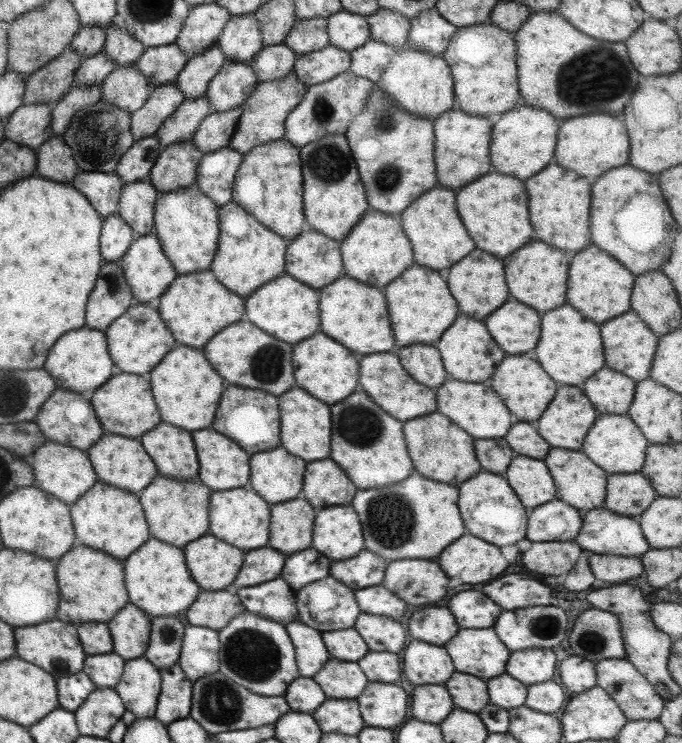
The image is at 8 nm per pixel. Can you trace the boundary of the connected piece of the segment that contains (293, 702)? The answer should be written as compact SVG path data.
M297 677L290 682L283 697L289 710L310 715L326 699L319 685L307 677Z

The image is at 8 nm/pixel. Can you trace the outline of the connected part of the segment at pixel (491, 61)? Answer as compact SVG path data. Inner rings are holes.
M487 23L459 27L442 54L442 60L449 66L453 81L453 94L459 109L469 115L488 117L495 120L501 113L509 111L520 103L517 88L516 48L512 34Z

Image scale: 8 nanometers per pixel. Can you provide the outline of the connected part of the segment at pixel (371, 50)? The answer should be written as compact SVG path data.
M369 39L350 53L350 70L353 75L376 83L396 49L381 41Z

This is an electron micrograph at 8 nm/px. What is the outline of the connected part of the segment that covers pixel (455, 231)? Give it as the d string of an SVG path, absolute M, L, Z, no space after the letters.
M437 184L413 200L397 218L403 233L411 243L415 265L425 266L435 271L449 268L475 248L471 238L467 236L467 230L463 227L461 219L457 216L455 194L453 189L449 190L449 187Z

